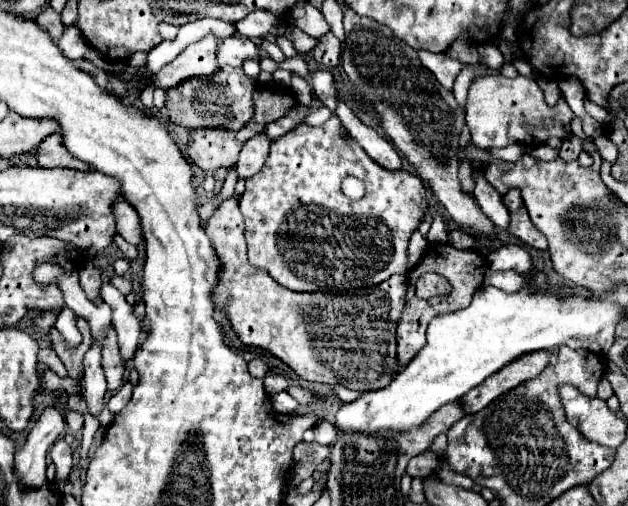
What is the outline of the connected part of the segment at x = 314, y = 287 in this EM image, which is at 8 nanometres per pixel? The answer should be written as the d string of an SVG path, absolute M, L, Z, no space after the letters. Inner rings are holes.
M317 70L313 72L311 76L311 88L313 88L313 94L329 108L333 110L331 112L331 118L323 124L323 126L307 126L307 124L299 124L297 128L293 128L291 132L287 132L285 136L281 138L275 138L271 140L271 152L269 152L269 158L265 160L263 168L251 176L247 180L247 186L245 186L245 192L243 196L239 196L239 210L243 214L243 220L245 220L245 238L247 238L247 246L249 246L249 262L259 268L259 270L265 270L275 282L279 282L281 286L289 288L289 290L295 290L295 292L341 292L341 290L355 290L355 288L367 288L367 286L375 286L375 284L381 284L383 280L391 278L393 274L407 274L409 272L409 262L407 262L407 244L409 244L409 238L411 234L419 228L419 224L423 222L425 218L425 212L427 212L427 190L425 190L425 184L423 180L413 174L413 172L407 172L407 170L387 170L383 168L381 164L377 164L375 160L371 160L365 150L359 146L359 142L349 136L339 120L339 116L335 114L335 108L339 104L339 98L335 96L337 90L335 90L335 80L331 76L331 72L327 70ZM349 176L355 176L357 180L361 180L365 184L365 196L361 200L349 200L343 190L341 190L341 184L345 178Z

